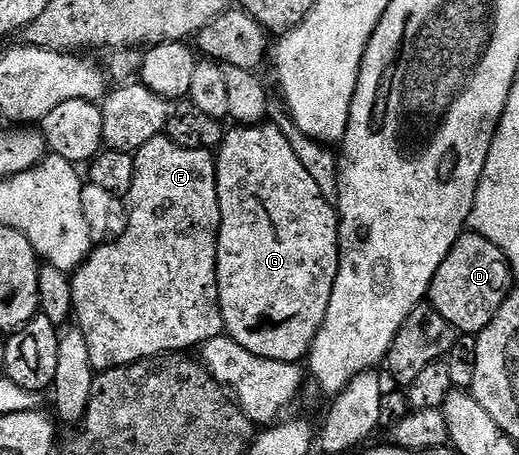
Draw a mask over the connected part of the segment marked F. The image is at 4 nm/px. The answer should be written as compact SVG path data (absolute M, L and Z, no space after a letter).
M162 135L143 143L143 147L139 147L133 154L133 162L135 163L135 177L131 179L131 191L124 198L127 210L125 230L113 241L98 244L71 277L72 316L75 318L76 328L83 331L83 339L87 339L87 356L94 371L123 367L141 361L145 357L160 357L162 353L193 351L205 342L225 333L217 286L217 236L221 226L221 212L217 194L217 163L214 154L207 149L191 151L187 147L179 147L179 143L171 143L169 137Z

